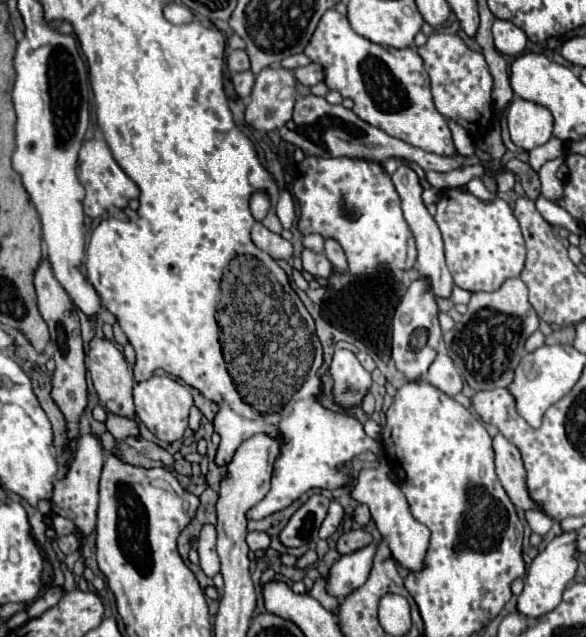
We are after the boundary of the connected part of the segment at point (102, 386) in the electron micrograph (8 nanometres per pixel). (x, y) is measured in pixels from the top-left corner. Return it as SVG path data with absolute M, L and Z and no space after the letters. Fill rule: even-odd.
M93 337L87 353L87 369L99 401L107 411L123 417L135 417L133 407L133 377L123 353L103 337Z

